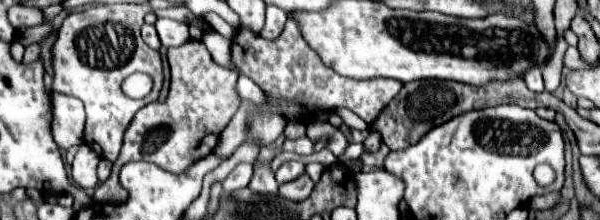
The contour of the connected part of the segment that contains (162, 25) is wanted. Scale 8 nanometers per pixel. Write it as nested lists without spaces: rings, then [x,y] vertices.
[[[159,18],[155,28],[157,28],[157,34],[159,34],[161,44],[165,48],[181,46],[189,40],[189,26],[183,24],[183,22],[177,22],[177,20],[171,20],[171,18]]]

